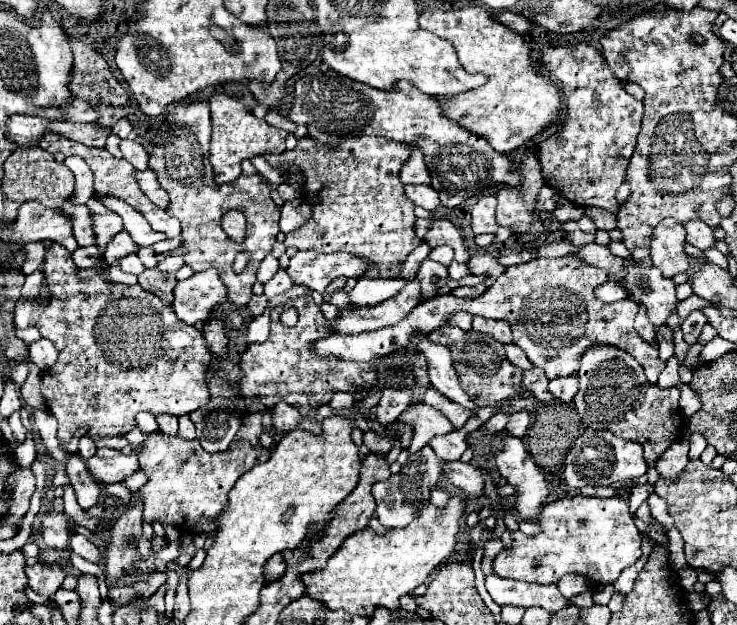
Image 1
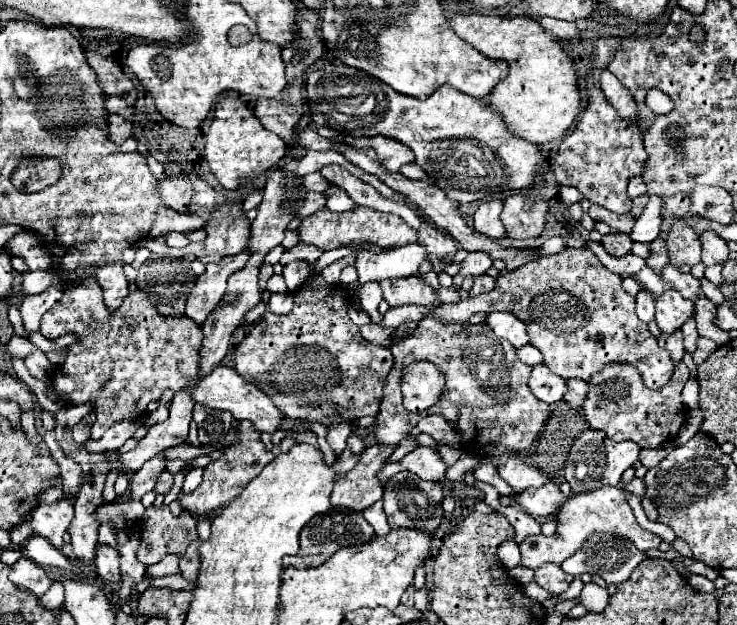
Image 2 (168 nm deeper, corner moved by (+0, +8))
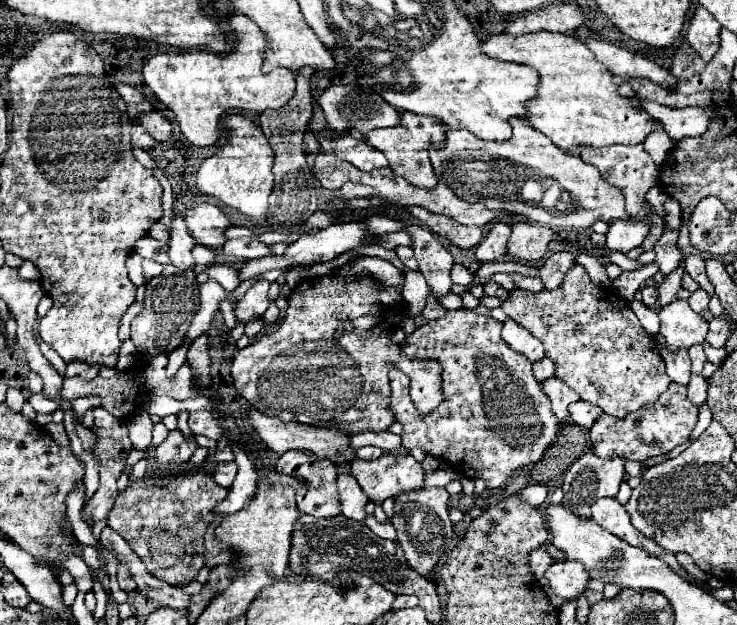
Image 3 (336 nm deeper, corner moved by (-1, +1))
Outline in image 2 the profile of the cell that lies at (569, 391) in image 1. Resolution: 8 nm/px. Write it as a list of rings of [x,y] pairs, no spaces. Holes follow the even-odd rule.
[[[568,379],[568,391],[564,395],[564,401],[574,407],[574,409],[582,409],[584,407],[584,399],[588,393],[588,385],[584,381],[578,379]]]

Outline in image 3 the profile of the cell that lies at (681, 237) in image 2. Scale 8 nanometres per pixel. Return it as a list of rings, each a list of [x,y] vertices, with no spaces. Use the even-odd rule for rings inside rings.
[[[687,256],[687,258],[685,258],[685,272],[687,272],[695,282],[699,282],[699,286],[701,286],[703,290],[707,290],[709,296],[713,294],[713,286],[709,284],[707,274],[705,274],[705,262],[703,262],[703,258],[699,258],[699,256]]]

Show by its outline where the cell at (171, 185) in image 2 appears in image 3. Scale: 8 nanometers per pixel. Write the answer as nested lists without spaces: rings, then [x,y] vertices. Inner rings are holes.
[[[195,204],[193,208],[183,212],[189,234],[197,240],[197,244],[217,248],[225,242],[223,230],[231,226],[227,216],[213,204]]]

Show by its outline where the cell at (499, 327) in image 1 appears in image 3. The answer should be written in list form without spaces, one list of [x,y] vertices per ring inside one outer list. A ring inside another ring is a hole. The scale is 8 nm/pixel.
[[[507,318],[503,324],[503,340],[519,354],[523,354],[527,360],[539,360],[545,356],[545,348],[543,344],[529,334],[523,326],[519,326],[515,320]]]

